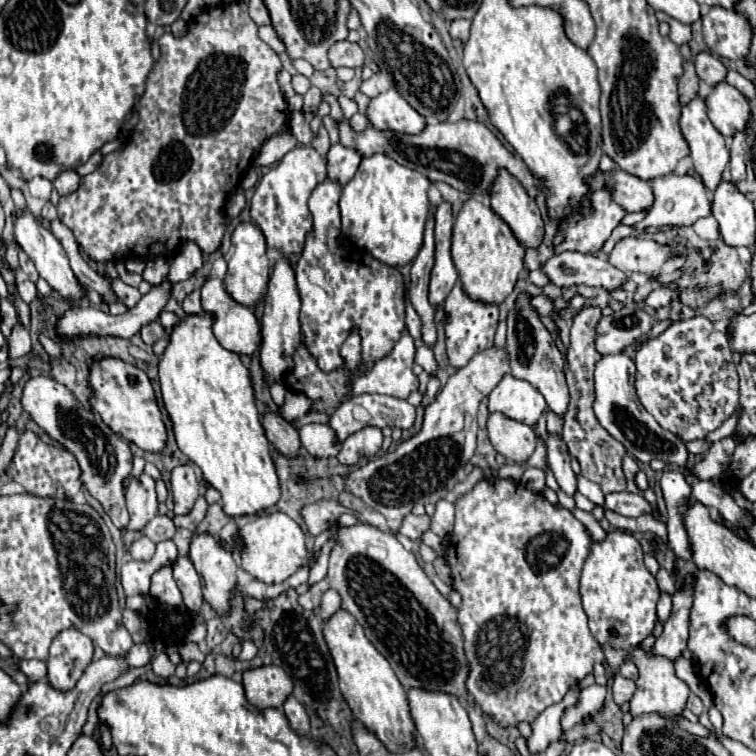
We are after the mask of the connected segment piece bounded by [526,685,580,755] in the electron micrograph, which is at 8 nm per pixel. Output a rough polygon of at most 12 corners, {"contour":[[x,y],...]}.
{"contour":[[578,685],[530,723],[532,755],[562,735],[560,713],[576,701]]}

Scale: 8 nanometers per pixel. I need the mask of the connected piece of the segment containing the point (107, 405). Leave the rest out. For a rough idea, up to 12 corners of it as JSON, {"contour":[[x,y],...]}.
{"contour":[[92,363],[92,409],[150,453],[166,427],[150,379],[136,365]]}

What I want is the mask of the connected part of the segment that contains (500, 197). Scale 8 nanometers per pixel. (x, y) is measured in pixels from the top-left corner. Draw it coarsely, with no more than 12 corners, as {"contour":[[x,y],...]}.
{"contour":[[500,171],[492,211],[526,249],[544,237],[540,209],[526,189]]}

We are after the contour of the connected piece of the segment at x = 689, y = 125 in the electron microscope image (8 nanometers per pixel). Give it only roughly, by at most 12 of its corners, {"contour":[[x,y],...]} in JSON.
{"contour":[[704,99],[682,107],[680,129],[706,189],[714,191],[730,161],[726,137]]}

